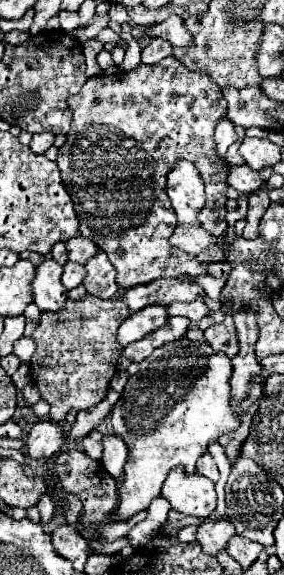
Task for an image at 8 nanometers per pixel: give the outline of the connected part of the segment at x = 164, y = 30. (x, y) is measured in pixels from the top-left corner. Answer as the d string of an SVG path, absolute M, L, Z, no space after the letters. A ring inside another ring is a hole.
M168 16L164 22L154 24L146 36L150 38L164 38L172 46L190 46L190 32L182 26L182 18Z

